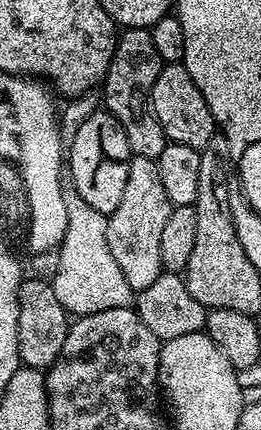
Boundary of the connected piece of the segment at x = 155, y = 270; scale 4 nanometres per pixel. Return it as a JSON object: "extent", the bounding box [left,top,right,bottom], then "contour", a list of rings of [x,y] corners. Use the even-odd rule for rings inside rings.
{"extent":[106,156,171,291],"contour":[[[131,156],[128,163],[128,184],[124,187],[124,196],[120,198],[116,211],[112,211],[107,216],[106,222],[108,223],[108,251],[112,251],[112,256],[116,259],[120,272],[124,274],[124,280],[132,291],[156,283],[156,279],[164,272],[160,263],[160,238],[171,208],[168,194],[164,192],[164,186],[160,184],[157,160],[152,157]]]}

